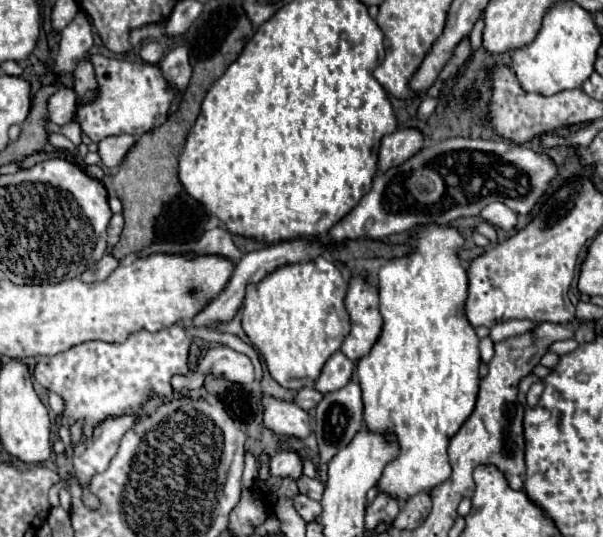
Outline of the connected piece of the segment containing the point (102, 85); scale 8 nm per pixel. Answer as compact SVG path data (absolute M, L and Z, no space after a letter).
M91 55L89 61L95 69L97 95L89 103L81 103L75 111L75 121L81 133L99 143L109 135L143 135L167 121L171 101L175 97L173 87L161 73L161 67L151 63L131 63L125 59L109 59L103 55Z

